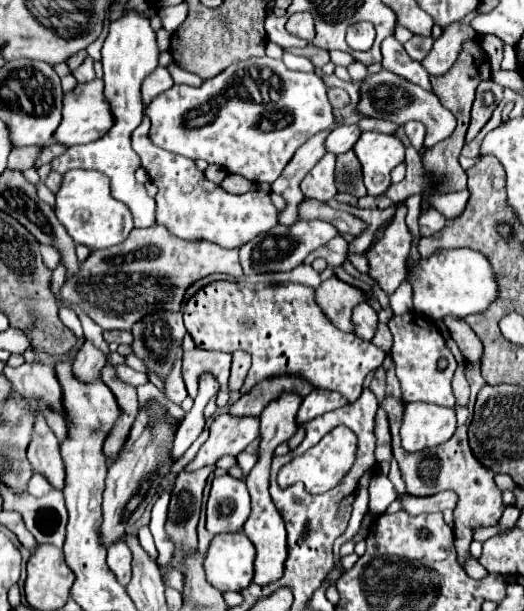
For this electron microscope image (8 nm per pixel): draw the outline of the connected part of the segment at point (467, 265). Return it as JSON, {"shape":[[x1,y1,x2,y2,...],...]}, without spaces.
{"shape":[[438,249,428,259,410,261,406,281,412,285,414,311,432,323,444,317,466,317,484,311,496,299,496,281,488,259,472,249]]}

